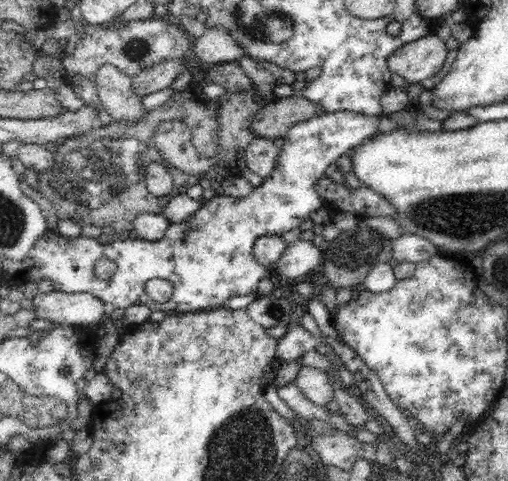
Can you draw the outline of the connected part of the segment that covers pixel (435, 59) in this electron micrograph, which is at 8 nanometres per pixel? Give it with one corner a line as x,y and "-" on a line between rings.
428,34
398,48
388,57
387,64
391,73
404,77
408,83
419,84
442,69
448,51
445,41

